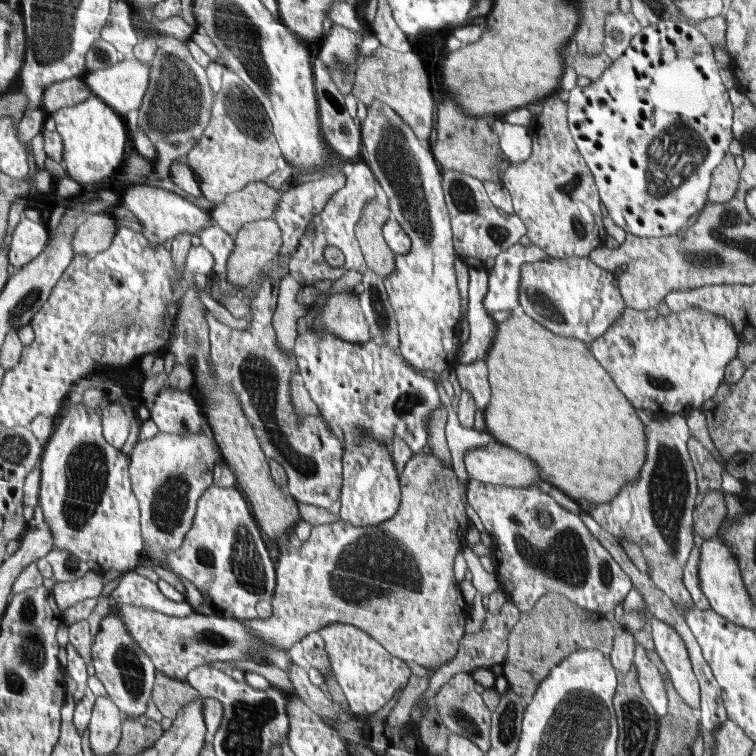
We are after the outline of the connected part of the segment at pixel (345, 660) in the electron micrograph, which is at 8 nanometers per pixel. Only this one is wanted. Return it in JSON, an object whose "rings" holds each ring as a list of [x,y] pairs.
{"rings":[[[336,623],[324,626],[318,633],[326,643],[334,676],[356,715],[376,714],[378,710],[386,708],[396,692],[402,692],[402,688],[408,684],[412,672],[406,660],[390,654],[373,635],[361,627]]]}

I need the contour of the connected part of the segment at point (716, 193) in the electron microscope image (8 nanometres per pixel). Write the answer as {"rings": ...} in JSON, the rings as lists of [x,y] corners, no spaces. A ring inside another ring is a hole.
{"rings":[[[735,151],[725,154],[722,162],[711,175],[710,192],[708,198],[712,204],[732,200],[738,190],[740,171],[734,163]]]}

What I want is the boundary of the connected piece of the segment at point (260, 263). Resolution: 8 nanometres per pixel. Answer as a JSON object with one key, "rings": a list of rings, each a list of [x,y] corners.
{"rings":[[[274,218],[264,219],[259,221],[254,221],[248,224],[245,224],[238,232],[234,235],[234,246],[233,254],[229,257],[229,281],[236,288],[246,287],[246,285],[253,284],[258,275],[269,266],[274,258],[278,257],[278,254],[281,253],[282,248],[282,231],[281,227],[278,226],[278,223],[274,221]]]}

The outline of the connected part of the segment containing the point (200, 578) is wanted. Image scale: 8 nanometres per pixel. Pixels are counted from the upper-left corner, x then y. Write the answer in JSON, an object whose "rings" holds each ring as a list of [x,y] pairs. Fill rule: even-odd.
{"rings":[[[213,484],[197,502],[193,528],[186,542],[169,552],[170,571],[187,579],[201,591],[219,617],[236,620],[260,617],[257,605],[274,594],[274,566],[268,541],[257,525],[248,500],[238,487],[222,489]]]}

